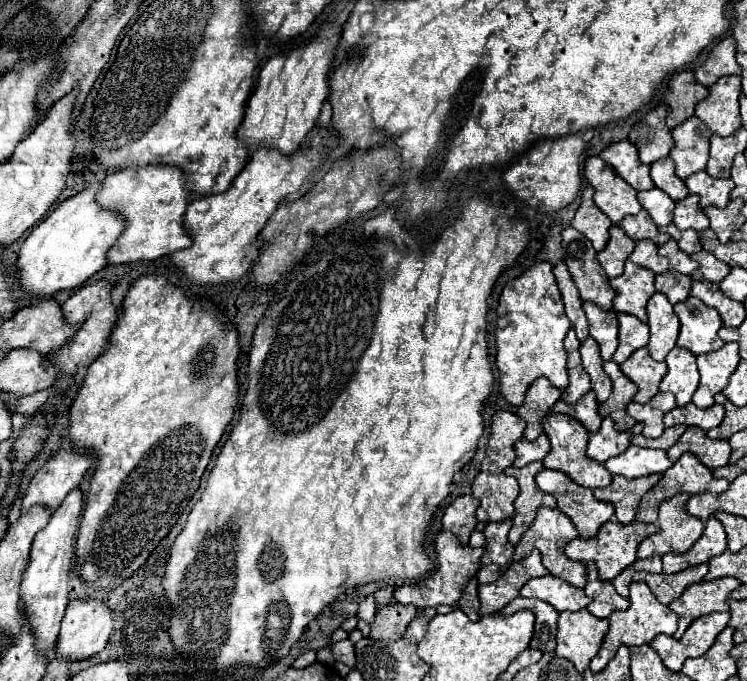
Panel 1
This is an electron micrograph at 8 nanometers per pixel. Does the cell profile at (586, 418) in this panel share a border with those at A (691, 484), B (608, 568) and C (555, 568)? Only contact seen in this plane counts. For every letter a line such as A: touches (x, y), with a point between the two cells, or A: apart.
A: apart
B: apart
C: apart

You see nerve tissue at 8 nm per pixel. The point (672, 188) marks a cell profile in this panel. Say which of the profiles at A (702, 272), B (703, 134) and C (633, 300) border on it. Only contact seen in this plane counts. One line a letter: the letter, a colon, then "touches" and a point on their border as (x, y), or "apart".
A: apart
B: touches (674, 169)
C: apart

